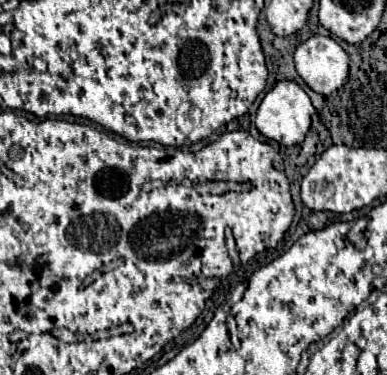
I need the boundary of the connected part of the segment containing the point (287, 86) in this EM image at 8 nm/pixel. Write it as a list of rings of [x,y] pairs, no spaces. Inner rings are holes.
[[[279,81],[261,101],[255,117],[255,125],[267,139],[275,139],[281,145],[297,145],[305,139],[309,127],[311,127],[311,115],[313,105],[309,95],[295,83],[295,81]]]

